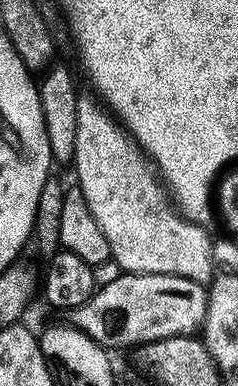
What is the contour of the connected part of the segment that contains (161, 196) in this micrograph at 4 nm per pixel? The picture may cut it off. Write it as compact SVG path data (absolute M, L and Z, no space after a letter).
M82 95L78 98L78 107L76 109L76 147L74 148L72 168L74 168L75 175L78 176L76 188L82 192L84 199L88 199L88 207L91 208L92 215L96 218L96 223L100 223L100 231L104 231L104 235L108 239L108 247L110 248L113 264L118 264L119 266L117 268L119 270L128 273L159 273L160 275L187 277L193 281L201 281L203 283L209 282L216 269L212 244L210 245L211 234L203 229L201 225L182 216L181 212L176 208L175 202L172 200L171 194L168 192L158 170L155 169L154 162L147 157L143 149L138 146L138 142L131 137L129 131L127 131L121 121L106 108L105 104L103 104L97 96L89 96L90 97L86 97L86 95Z

